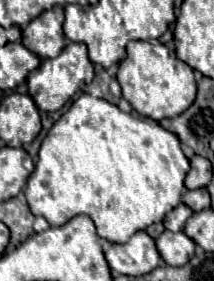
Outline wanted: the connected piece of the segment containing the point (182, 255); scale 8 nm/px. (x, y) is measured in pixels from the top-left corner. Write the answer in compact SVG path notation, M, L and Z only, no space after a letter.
M164 231L156 239L156 247L168 265L186 265L194 257L194 241L182 231Z

